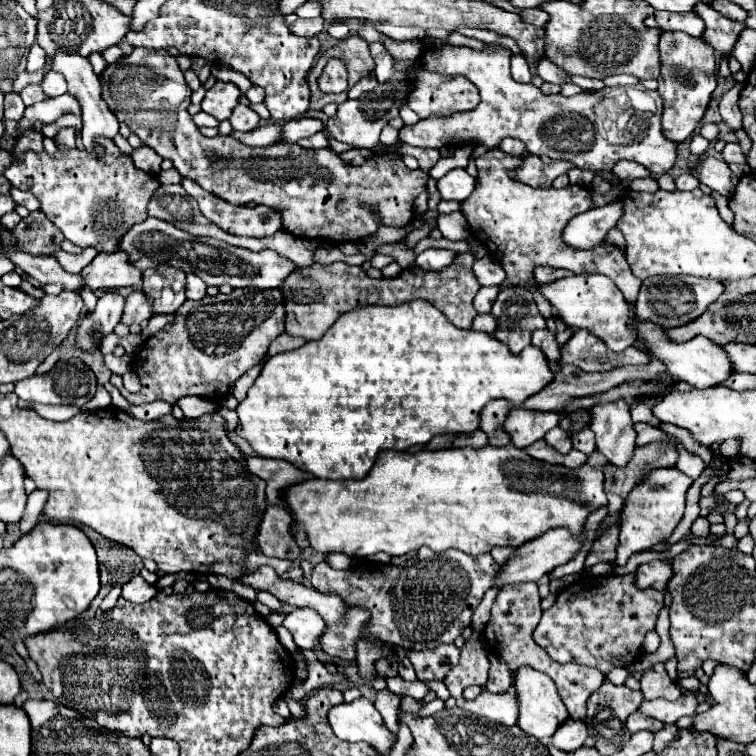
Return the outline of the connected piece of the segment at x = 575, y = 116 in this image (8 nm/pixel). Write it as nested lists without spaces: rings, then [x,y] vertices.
[[[489,43],[483,51],[469,47],[425,49],[421,59],[427,71],[449,77],[463,75],[481,95],[475,111],[459,113],[447,119],[423,119],[413,127],[403,127],[399,139],[407,145],[433,147],[481,141],[487,147],[499,147],[501,139],[517,137],[531,155],[549,155],[553,161],[571,161],[579,169],[611,171],[621,159],[637,161],[649,171],[661,175],[677,161],[677,143],[661,133],[663,99],[657,91],[641,87],[603,87],[599,91],[583,91],[573,97],[543,95],[541,89],[513,81],[509,73],[511,51],[503,45]]]

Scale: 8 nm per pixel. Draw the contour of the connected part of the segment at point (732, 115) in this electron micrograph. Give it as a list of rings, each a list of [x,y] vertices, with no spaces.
[[[735,83],[735,87],[729,89],[729,91],[721,97],[721,101],[719,101],[721,119],[723,119],[733,131],[737,131],[737,129],[743,127],[743,125],[741,125],[741,111],[739,111],[739,105],[737,105],[737,101],[739,101],[739,91],[741,91],[741,89],[743,89],[743,83]]]

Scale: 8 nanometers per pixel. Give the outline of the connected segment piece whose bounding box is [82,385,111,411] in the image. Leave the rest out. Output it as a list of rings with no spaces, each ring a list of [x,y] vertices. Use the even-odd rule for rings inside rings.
[[[97,385],[96,393],[89,403],[85,404],[83,411],[94,411],[106,408],[111,405],[111,396],[108,391],[102,386]]]

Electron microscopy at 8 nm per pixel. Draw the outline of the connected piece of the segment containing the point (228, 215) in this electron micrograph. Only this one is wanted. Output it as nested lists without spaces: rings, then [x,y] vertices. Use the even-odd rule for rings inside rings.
[[[183,179],[181,185],[191,197],[195,197],[203,215],[231,235],[261,239],[283,229],[281,211],[277,209],[265,205],[235,207],[223,199],[215,199],[215,195],[207,195],[207,191],[203,191],[197,183],[191,183],[189,179]]]

